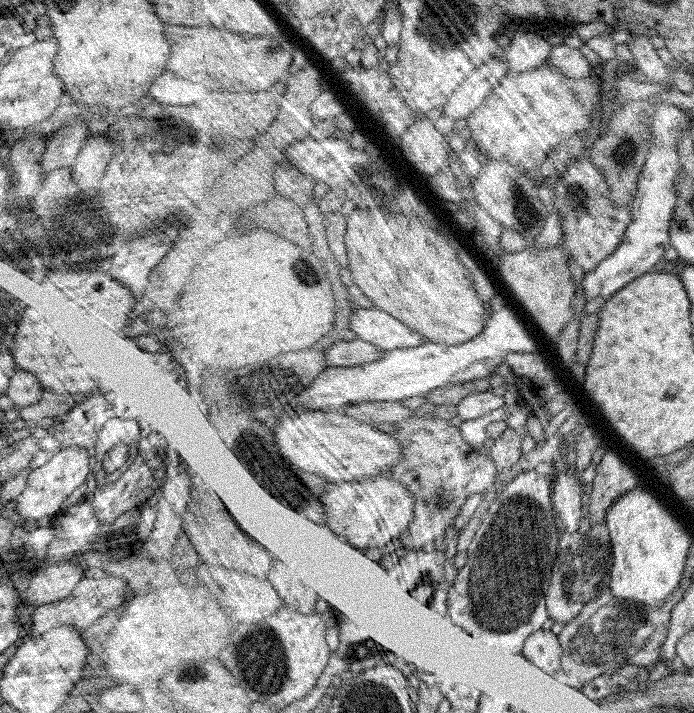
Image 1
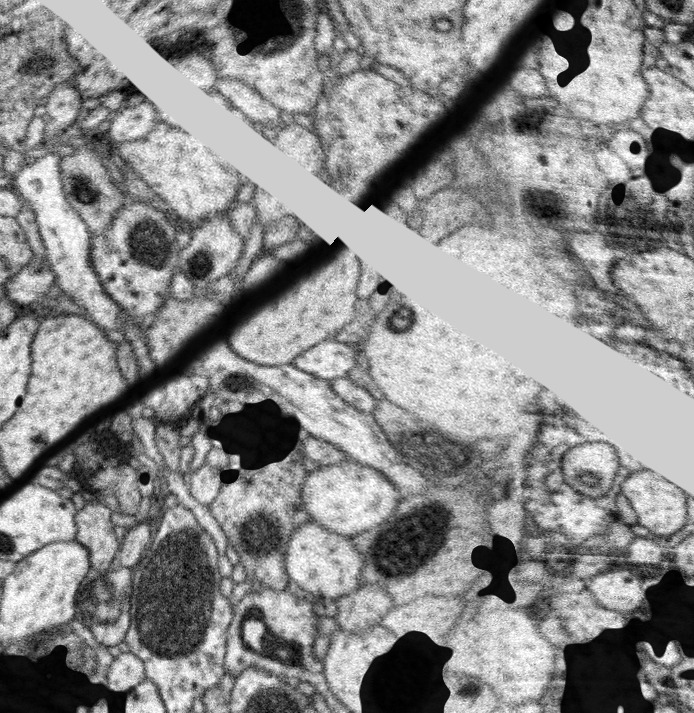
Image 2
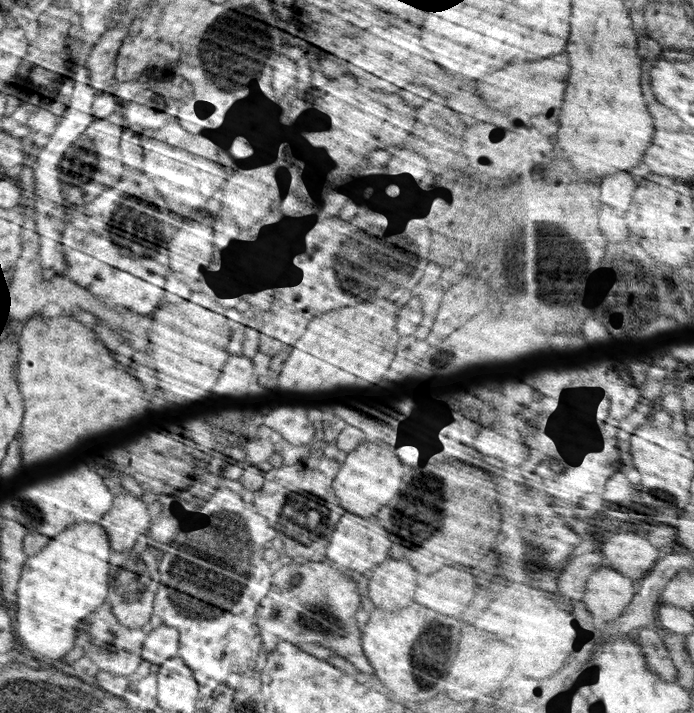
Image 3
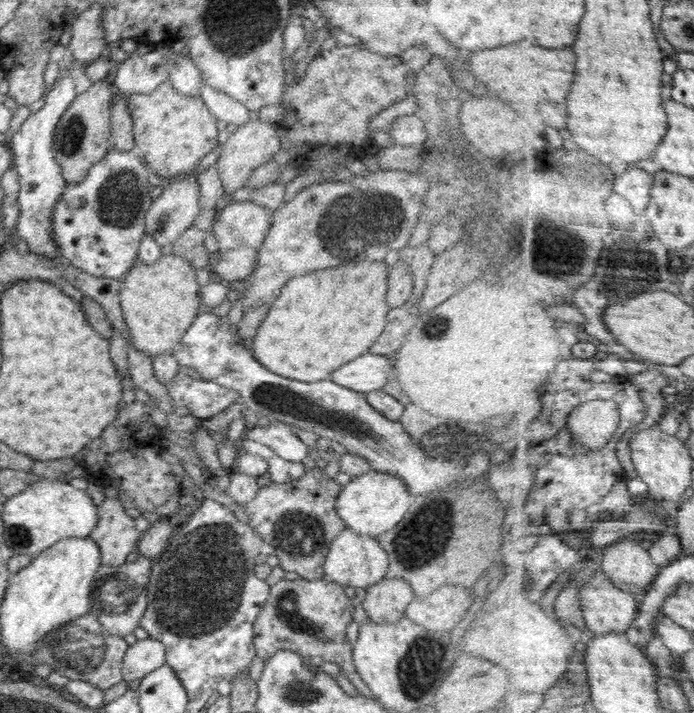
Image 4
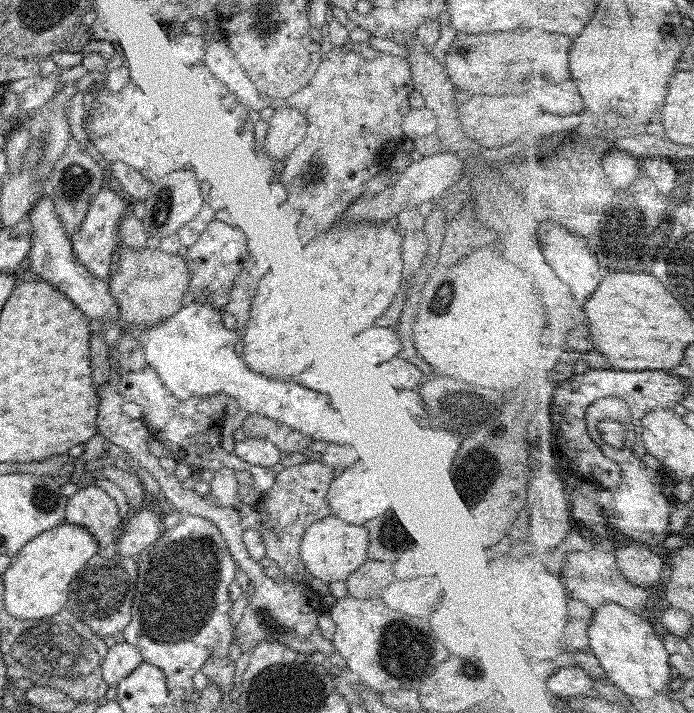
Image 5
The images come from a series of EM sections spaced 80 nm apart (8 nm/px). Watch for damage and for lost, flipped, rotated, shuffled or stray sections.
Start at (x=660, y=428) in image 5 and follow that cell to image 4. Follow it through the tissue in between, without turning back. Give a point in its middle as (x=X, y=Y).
(x=666, y=462)

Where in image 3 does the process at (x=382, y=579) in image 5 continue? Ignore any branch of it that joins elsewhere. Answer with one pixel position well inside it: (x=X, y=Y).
(x=393, y=586)

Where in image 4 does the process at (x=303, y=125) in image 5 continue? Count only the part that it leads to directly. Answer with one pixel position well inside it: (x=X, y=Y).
(x=255, y=144)

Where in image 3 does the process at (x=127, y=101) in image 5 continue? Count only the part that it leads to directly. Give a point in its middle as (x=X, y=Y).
(x=186, y=170)

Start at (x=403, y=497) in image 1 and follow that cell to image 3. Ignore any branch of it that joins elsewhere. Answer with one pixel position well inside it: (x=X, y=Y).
(x=357, y=544)

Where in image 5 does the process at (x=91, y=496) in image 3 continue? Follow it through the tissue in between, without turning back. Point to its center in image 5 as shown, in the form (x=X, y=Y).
(x=9, y=509)

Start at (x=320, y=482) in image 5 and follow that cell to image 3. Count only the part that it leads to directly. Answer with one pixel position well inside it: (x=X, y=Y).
(x=301, y=504)

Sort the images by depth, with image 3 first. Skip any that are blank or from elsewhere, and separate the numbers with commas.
3, 4, 2, 1, 5

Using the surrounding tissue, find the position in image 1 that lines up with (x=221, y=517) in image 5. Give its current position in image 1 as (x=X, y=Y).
(x=505, y=474)

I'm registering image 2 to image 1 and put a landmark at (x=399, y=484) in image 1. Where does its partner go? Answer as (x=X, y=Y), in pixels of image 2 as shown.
(x=299, y=521)

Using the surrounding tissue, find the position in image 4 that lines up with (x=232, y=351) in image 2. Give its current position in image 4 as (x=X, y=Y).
(x=263, y=365)

